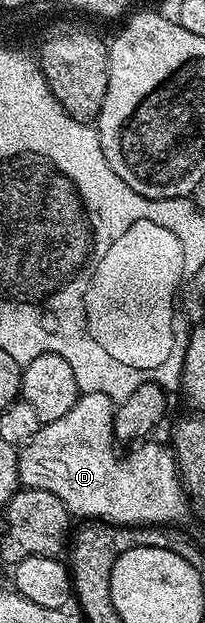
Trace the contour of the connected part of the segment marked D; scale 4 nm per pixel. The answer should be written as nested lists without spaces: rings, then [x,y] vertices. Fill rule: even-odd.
[[[85,392],[80,395],[79,401],[73,406],[73,410],[61,414],[61,418],[57,418],[53,422],[40,426],[37,434],[33,434],[33,438],[29,438],[29,442],[18,449],[19,482],[24,488],[49,490],[49,494],[57,494],[57,498],[61,498],[61,502],[65,502],[67,511],[75,518],[87,516],[83,518],[91,522],[110,522],[124,526],[171,526],[176,523],[174,520],[183,520],[186,518],[189,497],[183,487],[182,480],[179,479],[179,467],[175,461],[174,451],[166,443],[163,443],[164,445],[147,443],[151,442],[140,443],[138,446],[132,447],[135,449],[128,456],[119,457],[119,452],[115,449],[117,447],[117,441],[115,439],[115,404],[105,394]]]

